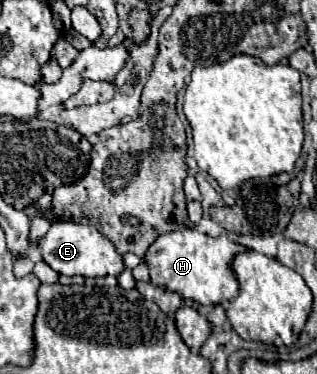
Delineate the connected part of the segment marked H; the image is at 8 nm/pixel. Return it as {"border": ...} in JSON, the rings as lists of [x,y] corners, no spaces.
{"border":[[[181,228],[171,234],[159,236],[149,246],[145,260],[151,268],[151,282],[155,286],[165,286],[173,292],[179,292],[183,298],[189,298],[205,306],[213,306],[233,300],[239,294],[239,282],[231,268],[231,262],[239,252],[245,250],[249,248],[235,242],[227,234],[211,238],[199,232],[197,228]]]}

